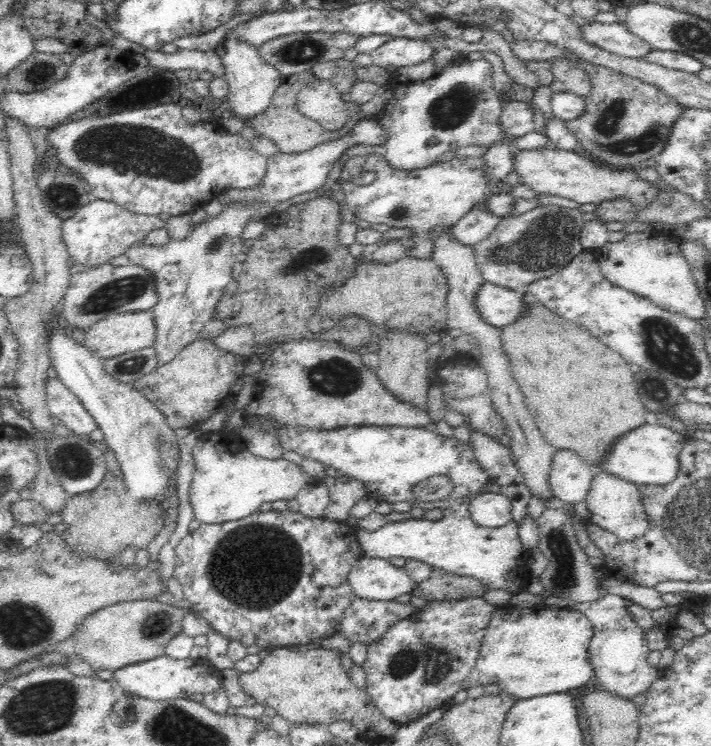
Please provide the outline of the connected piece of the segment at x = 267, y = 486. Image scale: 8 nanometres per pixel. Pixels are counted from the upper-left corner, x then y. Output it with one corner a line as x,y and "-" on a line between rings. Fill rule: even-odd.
195,440
192,453
194,470
188,500
193,518
204,524
240,520
259,510
264,502
297,498
298,492
317,482
300,465
283,457
267,459
246,450
232,452
225,444
212,440

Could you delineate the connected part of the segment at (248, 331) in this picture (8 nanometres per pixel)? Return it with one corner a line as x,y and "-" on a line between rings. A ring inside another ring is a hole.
251,326
230,327
213,339
220,350
228,351
247,358
255,354
257,345
255,332

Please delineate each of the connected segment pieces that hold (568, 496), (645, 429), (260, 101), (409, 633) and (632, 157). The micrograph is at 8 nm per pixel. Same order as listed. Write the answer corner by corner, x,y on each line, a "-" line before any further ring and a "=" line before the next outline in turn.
560,450
552,458
550,489
558,500
574,505
586,500
595,474
594,467
576,452
=
645,423
632,432
625,433
600,462
600,471
612,474
627,482
640,485
668,485
677,476
680,469
680,455
683,444
692,438
692,428
685,432
675,432
670,428
=
233,28
228,30
227,35
220,40
215,51
225,69
224,78
227,81
229,92
224,99
230,104
232,114
241,120
262,114
270,106
276,88
281,86
280,72
264,63
257,47
237,40
=
483,596
455,601
427,601
412,616
399,620
376,642
370,643
363,662
367,680
365,691
381,715
400,725
410,724
451,702
478,660
480,642
490,624
492,612
496,612
497,607
488,603
=
517,39
508,45
512,52
526,63
544,60
552,62
564,58
588,74
592,82
592,90
584,97
586,101
584,114
564,123
566,128
576,135
578,151
592,160
594,158
600,160
601,164
617,169
636,169
643,165
648,158
654,158
664,150
674,122
684,112
684,107
674,98
666,95
660,87
604,66
585,61
579,62
578,59
572,59
568,53
564,53
561,47
536,40

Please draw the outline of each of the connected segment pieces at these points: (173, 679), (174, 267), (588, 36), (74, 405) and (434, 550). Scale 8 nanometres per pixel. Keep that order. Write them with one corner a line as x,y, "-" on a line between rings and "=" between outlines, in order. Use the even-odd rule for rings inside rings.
168,655
159,656
152,660
130,664
113,673
114,680
130,695
137,695
149,700
168,700
189,698
194,694
210,694
222,688
220,672
205,661
194,662
193,659
174,660
=
230,203
216,218
206,218
194,225
184,239
170,239
158,246
142,243
127,248
125,258
131,264
152,272
156,281
157,302
151,312
156,323
153,348
157,364
168,364
191,342
199,338
199,332
213,317
226,284
232,280
232,266
236,254
242,252
242,230
251,220
263,221
273,214
272,203
=
592,20
580,26
582,39
612,54
631,59
640,59
653,48
639,36
632,34
625,23
600,24
=
57,378
46,380
46,396
50,415
60,419
73,435
88,437
89,433
98,428
97,423
84,409
78,397
=
470,497
456,499
448,507
443,509
443,516
439,520
408,519
405,521
396,521
386,523
382,527
370,532
364,528
354,529
356,543
361,547
363,557
380,558
389,560
389,558
402,557
407,560
422,561
433,568
441,569
453,575
463,577
472,577
484,583
487,590
506,590
510,594
516,594
526,590
531,574
526,564
527,553
519,540
519,526
514,521
504,524
498,528
486,528
477,525
470,516
468,510

